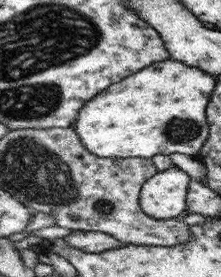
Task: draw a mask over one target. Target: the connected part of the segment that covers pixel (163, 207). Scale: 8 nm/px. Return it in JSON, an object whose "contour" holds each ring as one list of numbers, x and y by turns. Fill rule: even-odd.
{"contour":[[179,167,167,168,167,170,163,172,159,170,141,187,139,196,141,208,144,209,149,216,156,219,182,218,187,213,187,196,192,181,192,176,189,176,189,173,186,173]]}

